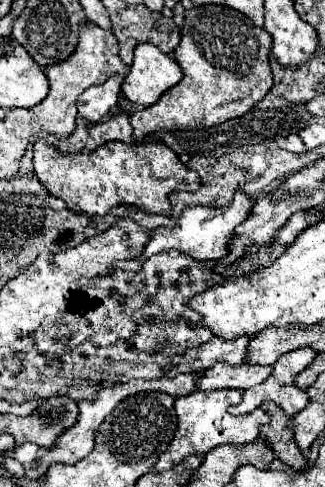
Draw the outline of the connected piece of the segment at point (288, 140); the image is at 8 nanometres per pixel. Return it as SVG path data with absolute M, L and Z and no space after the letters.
M287 135L287 137L279 137L279 139L277 139L277 145L279 145L281 149L293 151L293 153L303 153L303 151L307 151L307 147L305 147L305 143L301 141L301 137L299 137L299 135Z

